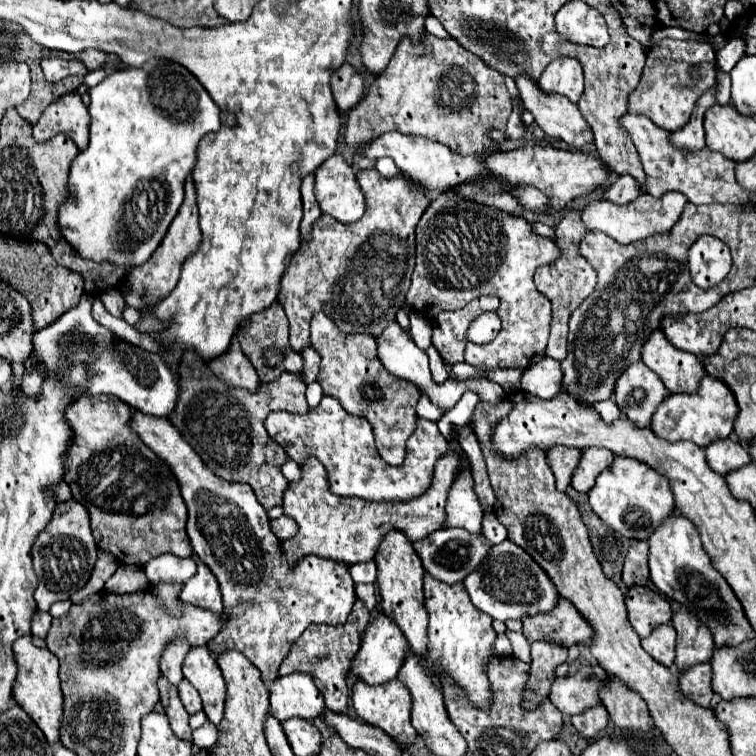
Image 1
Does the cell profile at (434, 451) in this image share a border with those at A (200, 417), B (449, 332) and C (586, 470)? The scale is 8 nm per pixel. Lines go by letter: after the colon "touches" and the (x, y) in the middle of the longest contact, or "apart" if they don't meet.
A: touches (273, 438)
B: apart
C: apart

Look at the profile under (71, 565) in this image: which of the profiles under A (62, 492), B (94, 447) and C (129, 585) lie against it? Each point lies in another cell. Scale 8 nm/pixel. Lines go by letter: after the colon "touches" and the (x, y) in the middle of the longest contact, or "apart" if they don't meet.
A: touches (65, 500)
B: touches (89, 520)
C: apart

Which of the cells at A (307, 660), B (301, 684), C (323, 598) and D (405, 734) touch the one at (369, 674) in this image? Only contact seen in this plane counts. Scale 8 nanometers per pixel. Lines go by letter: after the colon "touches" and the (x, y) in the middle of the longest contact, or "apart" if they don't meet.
A: touches (360, 645)
B: apart
C: apart
D: touches (375, 684)

